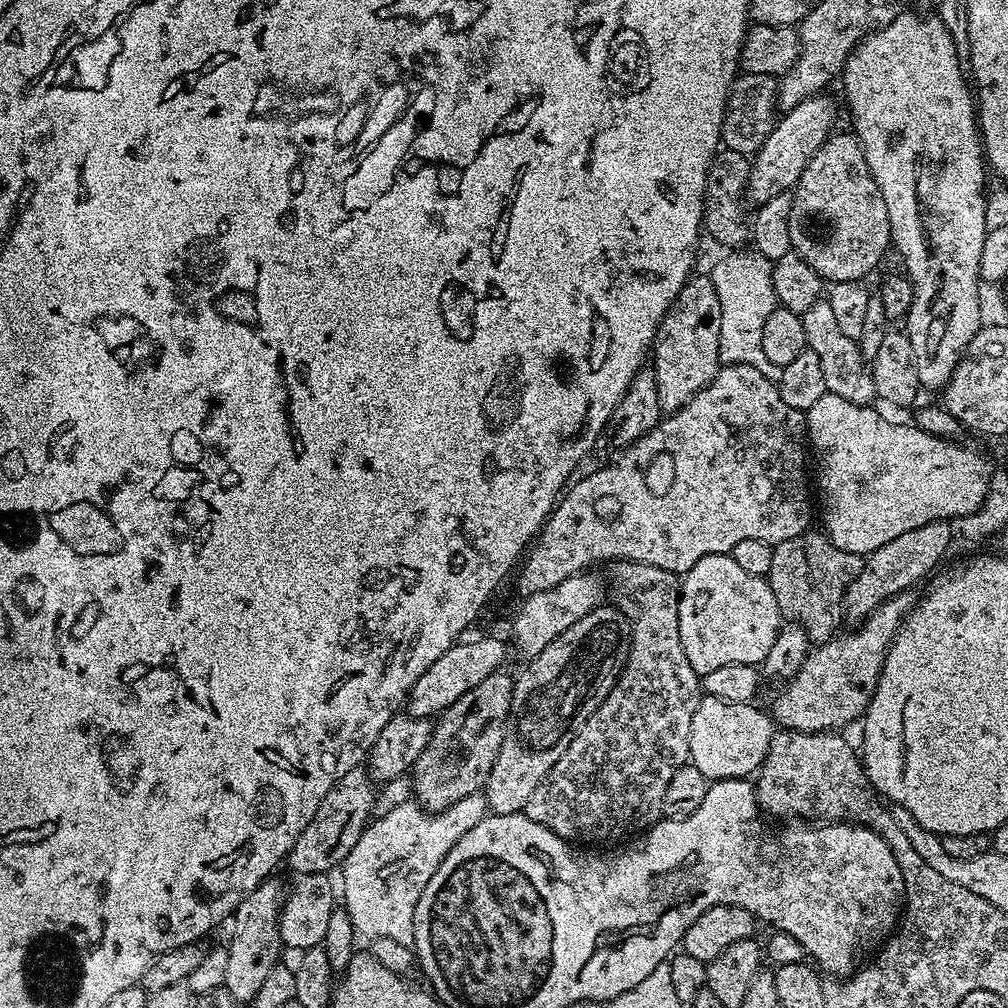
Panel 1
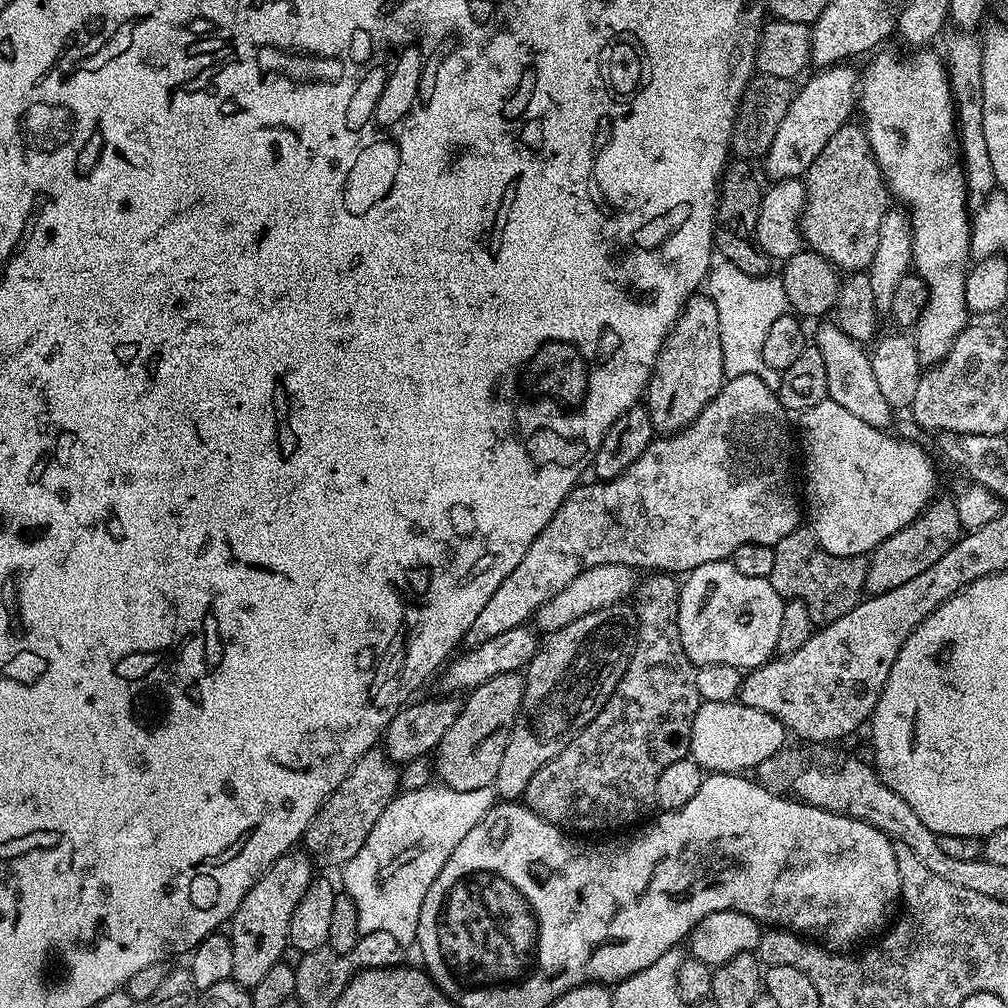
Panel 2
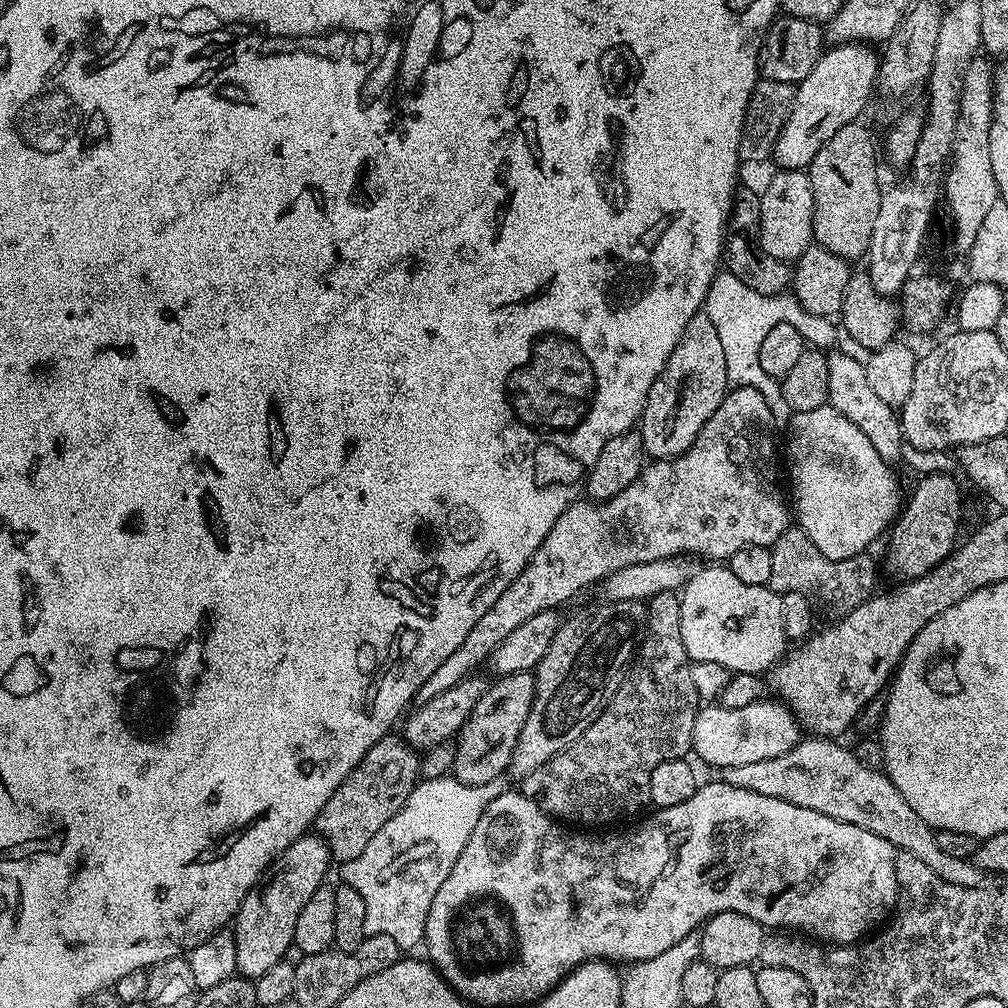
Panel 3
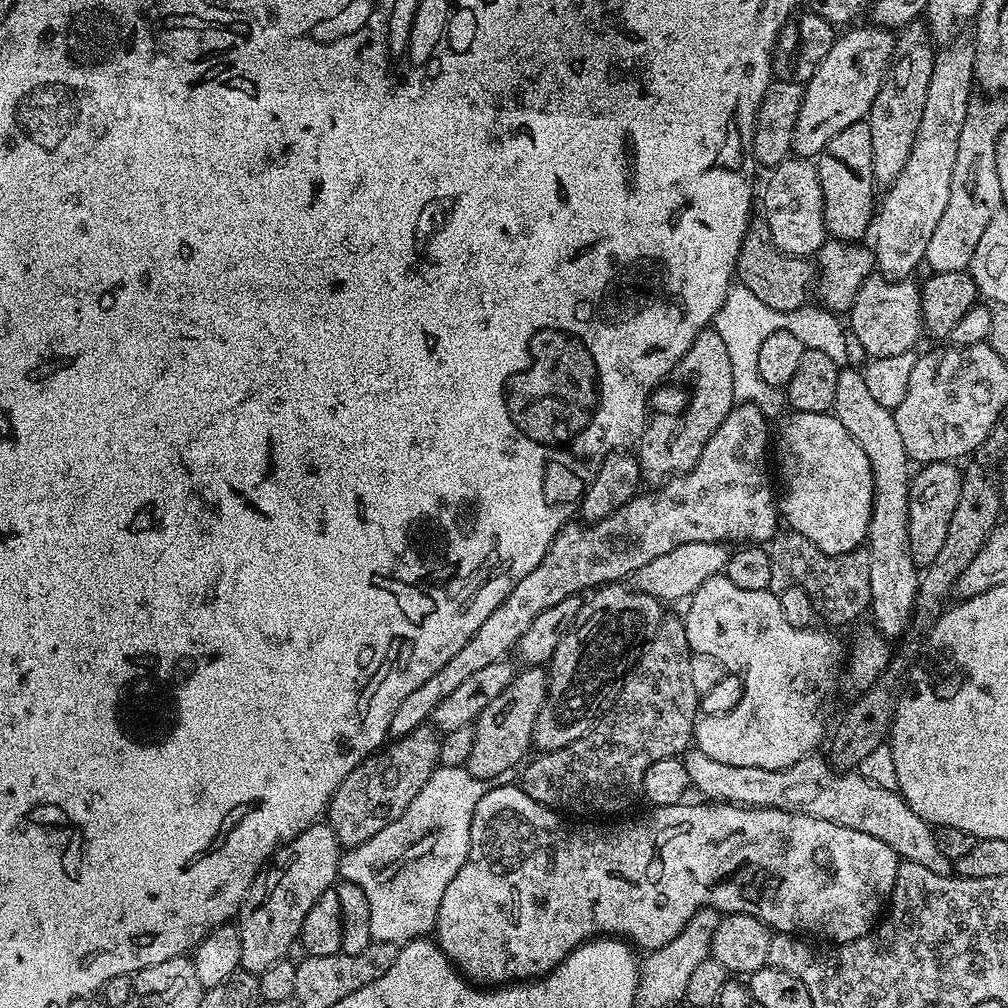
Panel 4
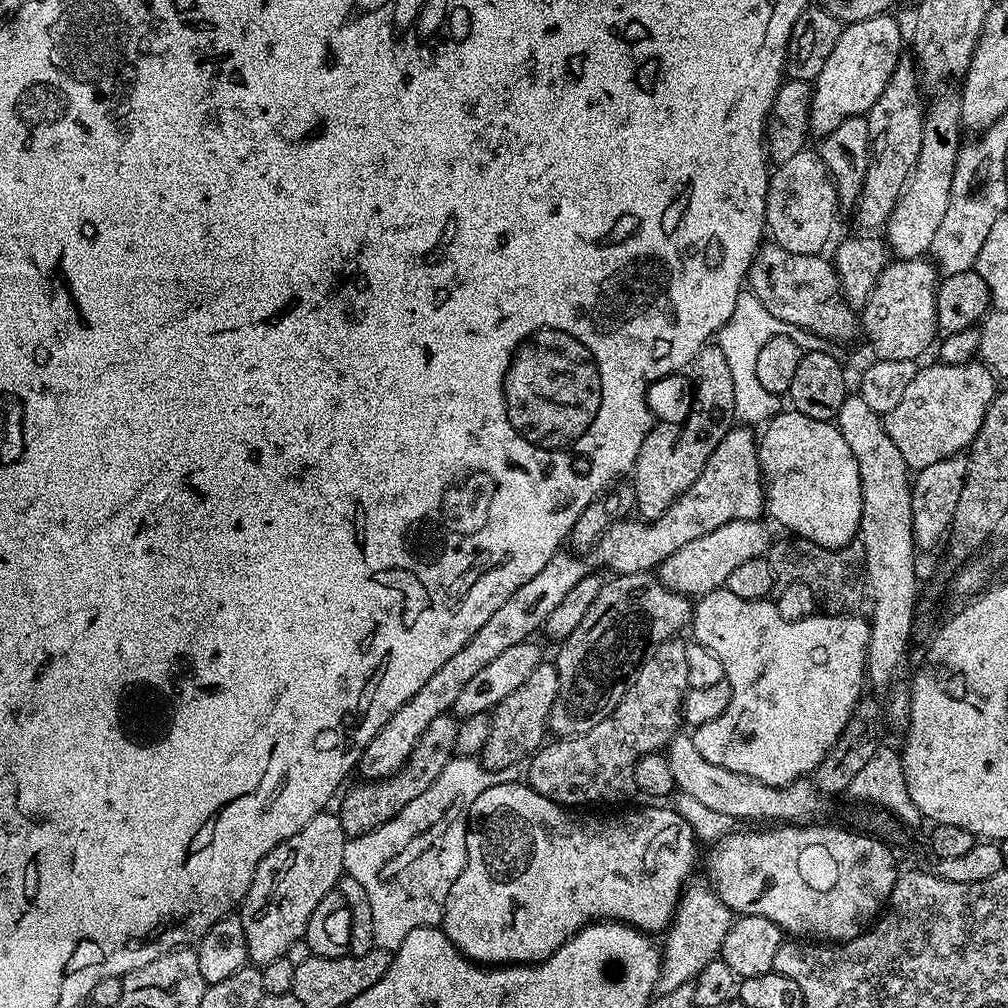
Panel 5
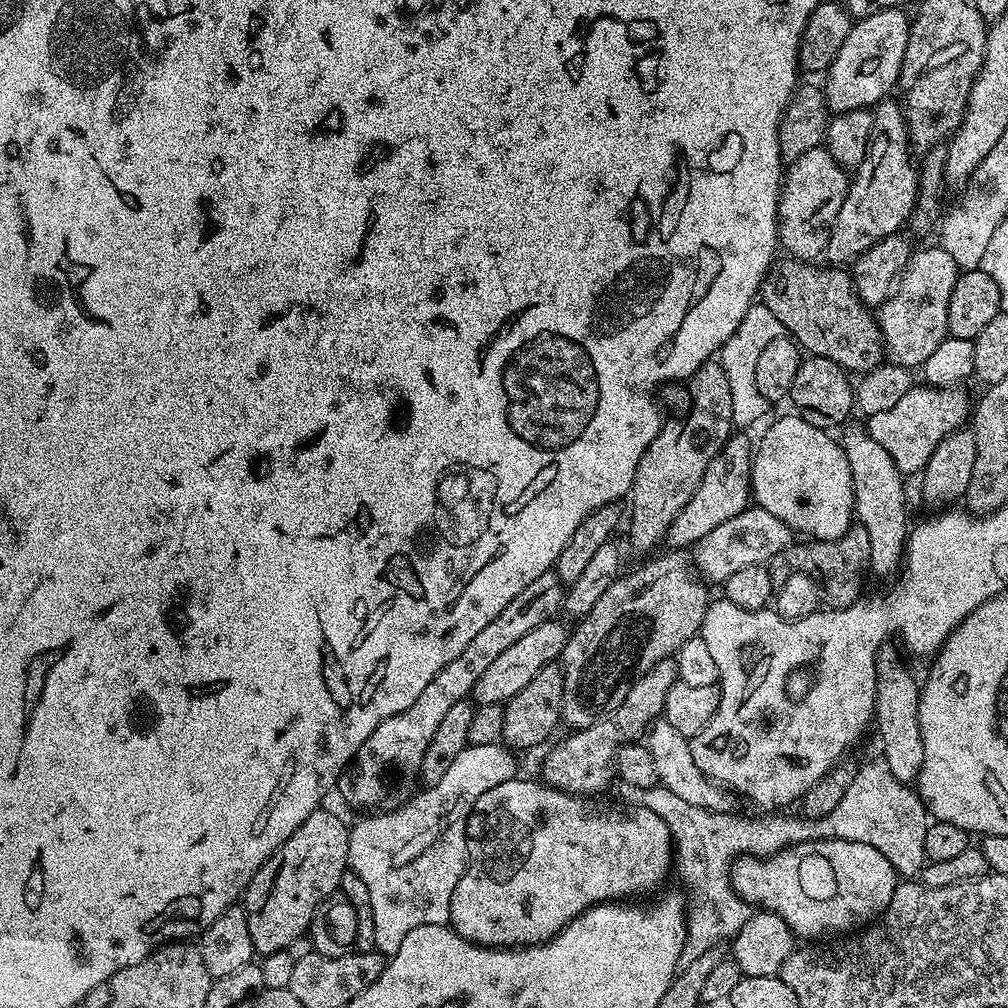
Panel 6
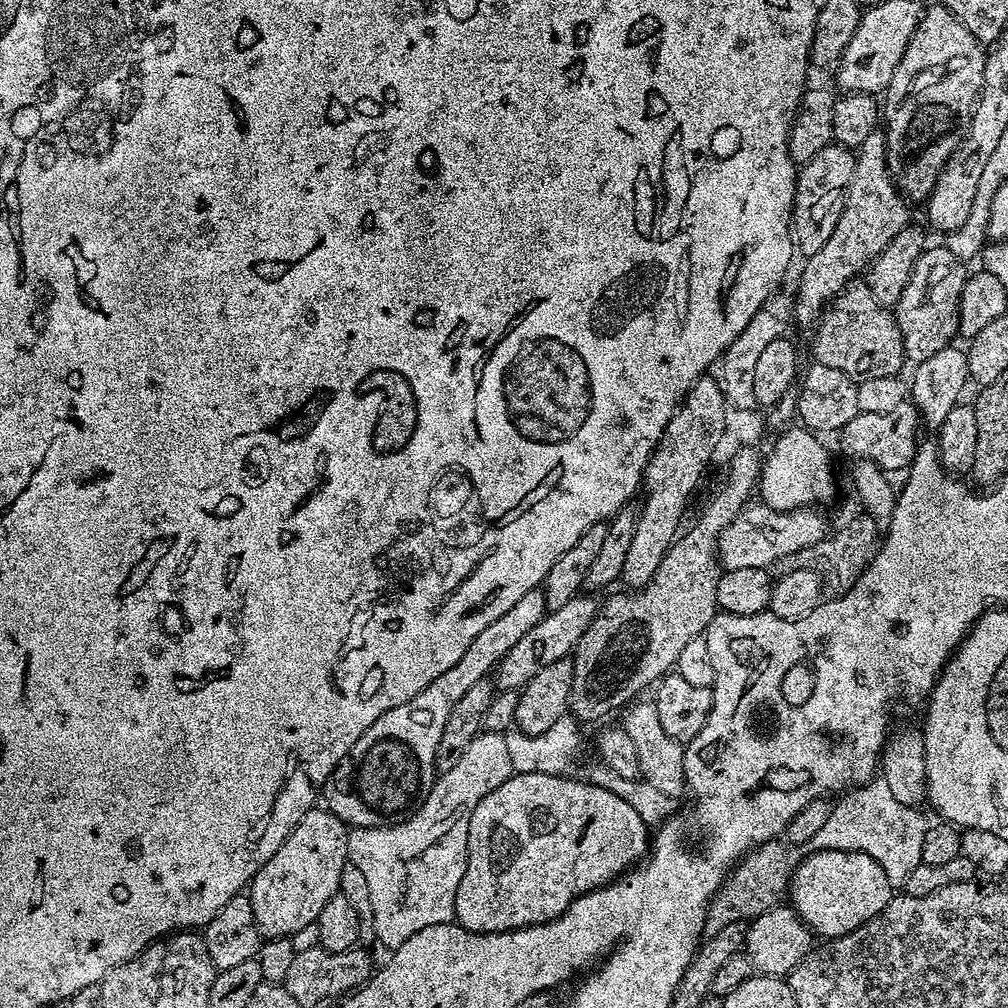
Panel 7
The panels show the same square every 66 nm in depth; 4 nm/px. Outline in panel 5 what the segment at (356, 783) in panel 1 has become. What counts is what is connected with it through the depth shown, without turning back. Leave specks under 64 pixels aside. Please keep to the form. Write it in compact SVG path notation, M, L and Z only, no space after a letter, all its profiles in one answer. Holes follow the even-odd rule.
M445 714L434 718L430 726L418 738L414 750L402 767L393 776L384 780L364 780L356 784L348 793L343 793L344 801L338 807L338 815L345 833L349 837L360 836L364 832L374 830L394 819L401 810L410 806L418 794L423 794L429 786L438 782L438 774L446 770L446 766L454 758L455 742L458 738L458 720L455 715Z

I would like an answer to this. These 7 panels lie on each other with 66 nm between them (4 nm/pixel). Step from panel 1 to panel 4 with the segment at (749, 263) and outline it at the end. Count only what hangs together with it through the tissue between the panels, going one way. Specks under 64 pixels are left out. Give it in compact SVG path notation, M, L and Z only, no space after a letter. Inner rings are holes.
M736 282L729 288L716 315L714 327L718 334L722 334L722 343L730 353L730 366L734 369L734 394L737 401L753 404L769 418L780 418L785 415L785 393L762 382L762 374L758 374L758 346L762 346L762 342L766 342L766 338L770 338L770 334L775 332L794 334L794 338L798 338L798 342L802 342L805 348L817 348L830 354L830 358L834 358L838 366L849 363L850 336L846 331L845 321L837 313L829 312L823 306L812 307L805 306L793 312L774 310L766 306L766 302L761 302L752 291L746 290L744 284Z

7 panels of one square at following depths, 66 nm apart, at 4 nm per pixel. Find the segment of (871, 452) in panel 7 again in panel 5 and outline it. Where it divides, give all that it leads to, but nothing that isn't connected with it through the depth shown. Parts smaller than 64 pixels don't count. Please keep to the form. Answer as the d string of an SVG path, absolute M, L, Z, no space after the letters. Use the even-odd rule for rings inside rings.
M983 362L935 363L917 370L914 382L902 393L902 402L886 413L884 420L885 432L890 434L894 446L898 446L912 470L934 466L934 462L963 453L972 445L987 407L998 393L998 377Z

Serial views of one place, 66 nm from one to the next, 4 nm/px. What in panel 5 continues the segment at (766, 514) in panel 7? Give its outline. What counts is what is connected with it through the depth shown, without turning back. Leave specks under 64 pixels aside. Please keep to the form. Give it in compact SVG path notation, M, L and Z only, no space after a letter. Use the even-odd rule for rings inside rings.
M763 519L735 520L726 522L726 526L718 526L710 534L702 538L694 538L694 542L686 542L682 550L670 554L659 566L658 579L672 592L689 598L699 598L714 590L724 587L726 578L742 562L750 562L750 558L764 556L770 547L768 528Z

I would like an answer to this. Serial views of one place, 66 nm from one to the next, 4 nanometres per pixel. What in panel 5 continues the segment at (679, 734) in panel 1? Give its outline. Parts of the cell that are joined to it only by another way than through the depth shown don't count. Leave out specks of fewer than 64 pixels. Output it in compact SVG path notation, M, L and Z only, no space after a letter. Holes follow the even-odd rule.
M664 638L649 647L636 671L628 677L624 685L622 702L598 726L594 726L585 736L552 738L536 749L527 761L526 783L542 798L550 798L556 804L616 804L636 792L634 769L642 757L655 752L663 753L669 742L682 728L684 695L689 690L686 678L686 643L680 638Z

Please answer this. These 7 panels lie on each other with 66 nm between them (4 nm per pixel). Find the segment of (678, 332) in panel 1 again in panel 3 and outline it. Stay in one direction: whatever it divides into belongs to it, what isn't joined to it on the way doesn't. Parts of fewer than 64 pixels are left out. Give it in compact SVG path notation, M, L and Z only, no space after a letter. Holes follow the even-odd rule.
M701 310L694 318L690 318L690 326L686 326L678 346L674 346L674 354L670 354L662 374L658 374L654 386L650 386L648 401L644 404L644 414L638 421L638 431L644 441L645 453L652 460L672 460L686 450L690 450L690 446L698 438L702 426L706 426L706 422L710 422L710 414L714 414L714 410L718 410L718 406L722 406L729 391L726 353L722 350L722 341L719 340L718 330L708 317L707 311Z

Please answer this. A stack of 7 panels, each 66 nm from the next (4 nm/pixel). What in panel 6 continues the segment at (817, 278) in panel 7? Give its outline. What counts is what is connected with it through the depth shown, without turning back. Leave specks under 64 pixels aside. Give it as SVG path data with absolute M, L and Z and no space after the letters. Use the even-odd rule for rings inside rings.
M885 98L875 105L872 117L874 126L870 130L870 142L866 146L866 158L854 170L848 185L848 193L842 202L841 210L838 211L838 218L832 227L832 236L829 238L826 256L832 262L844 262L840 260L855 261L870 246L874 246L882 238L897 235L900 228L907 220L913 219L918 208L918 172L912 168L912 156L908 153L910 141L908 139L908 124L905 116L905 109L899 103L896 104L892 98Z

